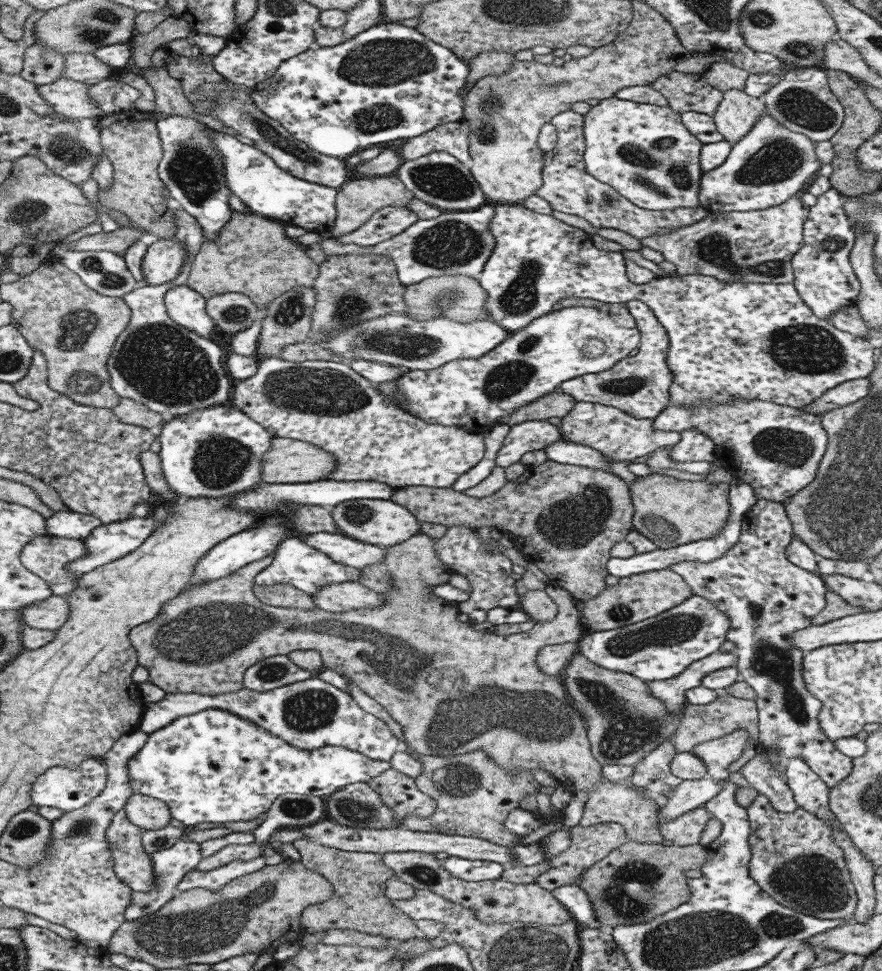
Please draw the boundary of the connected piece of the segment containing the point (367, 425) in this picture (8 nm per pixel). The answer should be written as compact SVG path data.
M266 357L259 359L259 366L254 376L241 380L233 386L230 403L236 406L244 414L252 417L252 420L260 423L272 437L280 437L292 440L301 440L308 442L330 453L336 459L336 470L330 473L327 478L340 481L374 481L383 482L392 488L401 489L404 487L432 487L432 488L450 488L456 479L459 479L470 468L482 461L485 454L485 434L476 434L451 426L442 426L435 424L426 424L423 420L417 419L402 408L394 405L386 394L382 394L379 386L372 384L357 372L350 369L347 362L325 362L324 360L314 360L310 362L288 362L280 360L278 357Z

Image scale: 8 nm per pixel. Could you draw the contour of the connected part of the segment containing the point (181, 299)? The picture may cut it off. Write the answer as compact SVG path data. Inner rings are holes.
M178 284L165 294L165 305L170 319L176 325L211 338L214 322L206 312L205 298L187 284Z

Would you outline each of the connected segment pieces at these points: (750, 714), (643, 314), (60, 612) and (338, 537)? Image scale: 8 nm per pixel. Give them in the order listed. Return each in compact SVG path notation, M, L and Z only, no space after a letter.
M720 691L716 700L705 705L687 704L681 714L681 720L676 732L670 740L678 753L688 753L693 746L708 740L720 738L735 730L744 729L749 734L749 740L759 738L759 716L757 704L754 700L736 698L725 691Z
M628 300L627 309L634 317L641 340L637 352L620 360L612 369L582 375L560 384L559 390L574 398L575 402L592 402L619 408L634 418L654 420L667 406L674 373L666 364L670 340L652 309L642 300Z
M66 595L56 596L42 602L30 604L20 610L21 621L25 626L38 630L55 631L68 620L70 600Z
M315 532L300 536L305 540L305 543L327 554L334 562L357 569L371 564L382 564L388 549L361 543L342 533Z

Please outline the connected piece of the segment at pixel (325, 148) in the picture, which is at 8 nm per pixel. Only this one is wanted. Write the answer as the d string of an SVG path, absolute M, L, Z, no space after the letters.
M380 22L376 26L360 32L354 38L345 40L342 44L328 47L315 45L306 52L285 60L276 69L276 74L251 87L251 99L264 114L276 120L278 124L282 125L290 134L295 135L296 139L304 142L312 150L328 156L347 158L352 156L352 154L360 153L364 149L370 148L370 146L376 146L376 144L394 142L394 140L400 140L400 138L411 139L432 130L436 126L440 126L440 124L464 121L463 98L465 95L461 96L460 90L464 88L468 73L469 68L464 60L457 57L455 53L448 50L444 45L436 44L426 38L418 29L406 27L400 23Z

